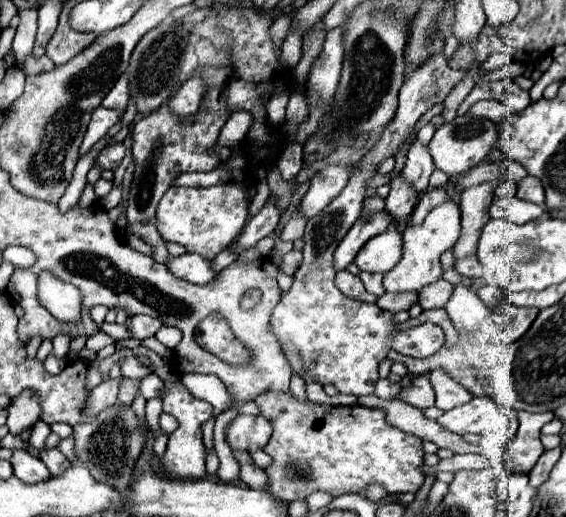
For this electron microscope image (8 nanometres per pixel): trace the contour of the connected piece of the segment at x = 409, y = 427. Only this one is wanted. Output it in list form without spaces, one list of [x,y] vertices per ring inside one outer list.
[[[368,395],[359,397],[359,404],[366,407],[383,407],[387,413],[387,421],[395,427],[399,427],[401,431],[413,433],[423,441],[433,441],[439,447],[447,447],[453,453],[473,453],[477,451],[475,445],[467,443],[461,435],[455,435],[451,431],[447,431],[445,427],[439,427],[437,421],[431,421],[423,415],[423,411],[419,411],[417,407],[411,407],[403,401],[387,401],[376,397],[376,395]]]

